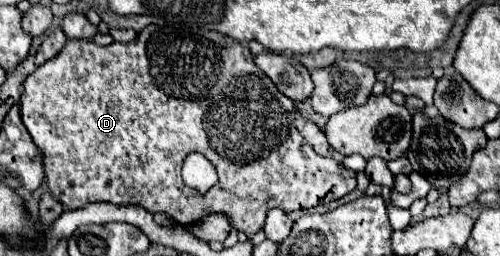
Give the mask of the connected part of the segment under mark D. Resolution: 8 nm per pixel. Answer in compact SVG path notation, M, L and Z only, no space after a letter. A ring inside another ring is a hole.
M150 24L132 42L126 42L126 44L112 42L110 46L98 46L98 44L94 44L94 40L68 40L58 56L44 62L42 66L38 66L24 80L20 112L22 112L24 126L28 128L36 146L44 154L44 170L46 170L48 188L54 194L54 198L58 198L64 204L66 210L74 210L74 208L86 206L90 202L138 204L152 214L164 212L164 214L172 216L174 220L186 222L182 226L190 226L192 222L198 222L202 216L212 214L212 212L226 212L230 216L230 224L236 230L242 230L248 238L252 238L258 232L258 226L264 226L266 214L272 208L280 208L284 212L306 210L306 208L314 208L318 204L328 204L332 200L338 200L356 188L356 172L344 168L344 164L340 164L332 158L324 132L316 124L312 124L300 116L294 102L290 98L286 98L272 84L272 80L254 64L254 58L246 44L234 42L230 46L216 46L214 42L210 42L190 30L182 30L182 28ZM194 150L202 152L218 170L218 184L212 186L206 194L198 194L194 188L188 188L182 182L182 174L180 174L182 162Z

